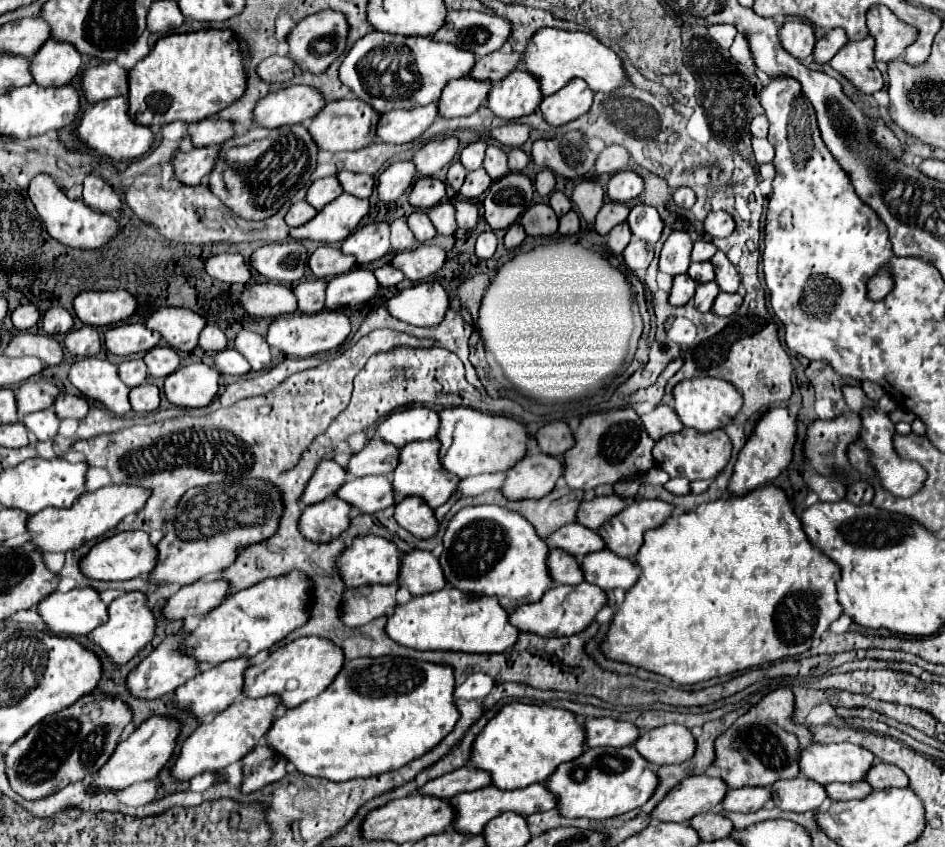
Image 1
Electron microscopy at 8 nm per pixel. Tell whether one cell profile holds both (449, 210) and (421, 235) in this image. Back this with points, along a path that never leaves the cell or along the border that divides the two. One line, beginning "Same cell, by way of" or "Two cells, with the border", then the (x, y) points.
Two cells, with the border (426, 210), (427, 215), (429, 215), (429, 219), (431, 219), (436, 229)

